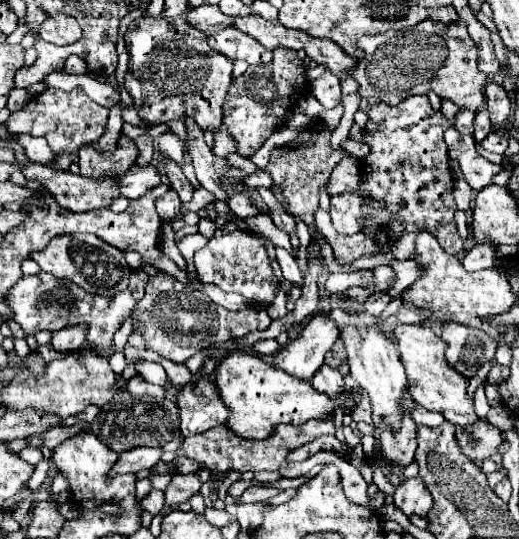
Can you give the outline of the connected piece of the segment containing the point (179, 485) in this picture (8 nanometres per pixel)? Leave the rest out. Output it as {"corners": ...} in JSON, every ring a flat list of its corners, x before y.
{"corners":[[176,474,172,476,172,482,168,484,168,488,164,490,164,496,166,496,166,508,174,508,176,504,182,504,182,502,188,502,200,488,200,480,196,474]]}

